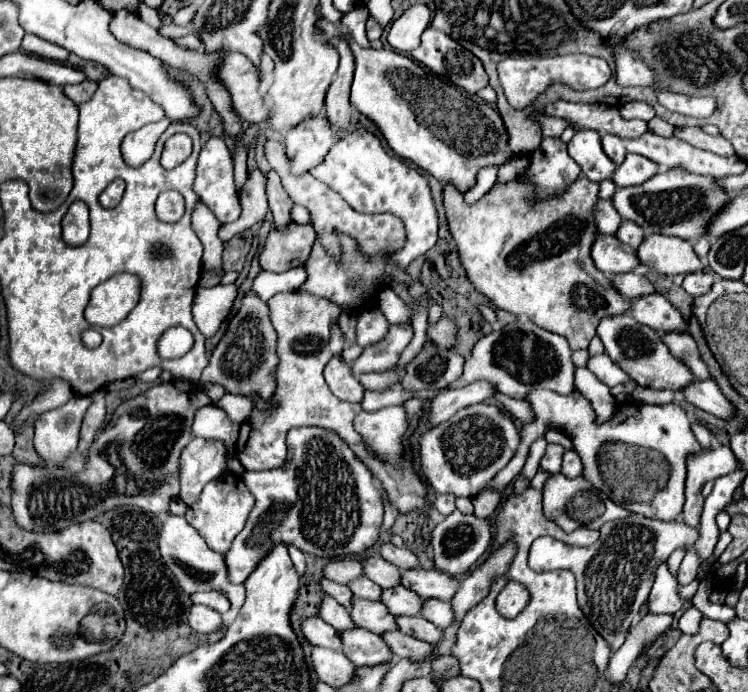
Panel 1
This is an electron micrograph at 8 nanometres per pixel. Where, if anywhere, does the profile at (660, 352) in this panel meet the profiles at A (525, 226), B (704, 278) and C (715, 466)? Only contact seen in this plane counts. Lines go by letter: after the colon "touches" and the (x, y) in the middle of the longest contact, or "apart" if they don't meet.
A: touches (608, 315)
B: apart
C: apart

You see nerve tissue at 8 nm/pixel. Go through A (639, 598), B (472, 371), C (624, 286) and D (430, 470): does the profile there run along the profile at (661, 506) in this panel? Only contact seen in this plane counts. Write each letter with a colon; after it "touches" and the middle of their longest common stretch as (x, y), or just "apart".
A: touches (654, 517)
B: touches (548, 389)
C: apart
D: touches (509, 460)

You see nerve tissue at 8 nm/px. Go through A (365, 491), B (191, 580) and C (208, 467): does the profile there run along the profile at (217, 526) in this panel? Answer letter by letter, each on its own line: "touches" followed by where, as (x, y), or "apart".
A: touches (249, 512)
B: touches (201, 536)
C: touches (205, 486)

